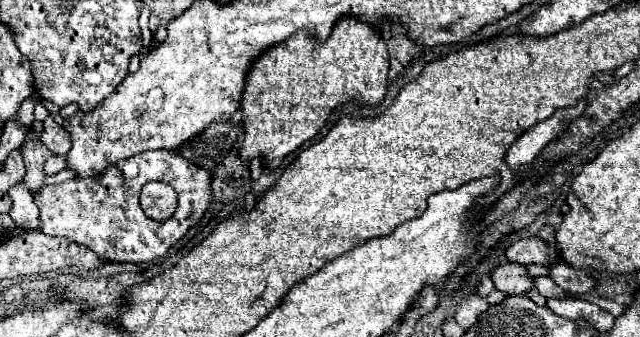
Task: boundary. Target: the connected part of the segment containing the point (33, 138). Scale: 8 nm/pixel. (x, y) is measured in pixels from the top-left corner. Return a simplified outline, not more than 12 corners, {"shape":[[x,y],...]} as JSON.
{"shape":[[34,120],[20,154],[26,164],[24,184],[38,192],[44,162],[52,152],[42,142],[44,126]]}

